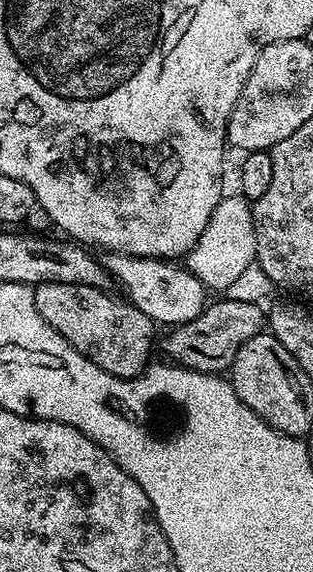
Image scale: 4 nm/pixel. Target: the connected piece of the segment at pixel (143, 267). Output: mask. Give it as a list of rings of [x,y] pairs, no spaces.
[[[105,252],[100,260],[109,276],[120,283],[127,300],[146,313],[155,324],[180,326],[200,316],[207,306],[207,288],[183,266],[167,260],[138,258],[116,252]]]

